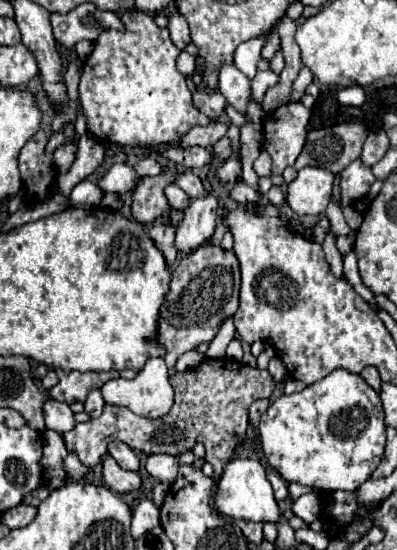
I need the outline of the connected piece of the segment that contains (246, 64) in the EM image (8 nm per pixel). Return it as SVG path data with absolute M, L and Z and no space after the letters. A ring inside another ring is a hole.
M258 35L256 39L248 39L240 43L234 51L234 65L250 79L256 73L256 63L260 61L260 51L266 45L266 41L268 41L268 35Z

